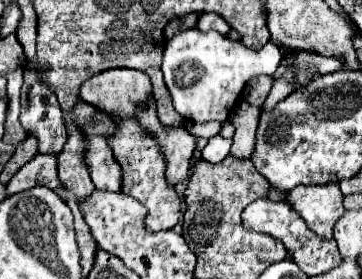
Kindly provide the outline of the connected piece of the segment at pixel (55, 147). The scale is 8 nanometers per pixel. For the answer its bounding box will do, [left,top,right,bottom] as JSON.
[20,59,66,153]

